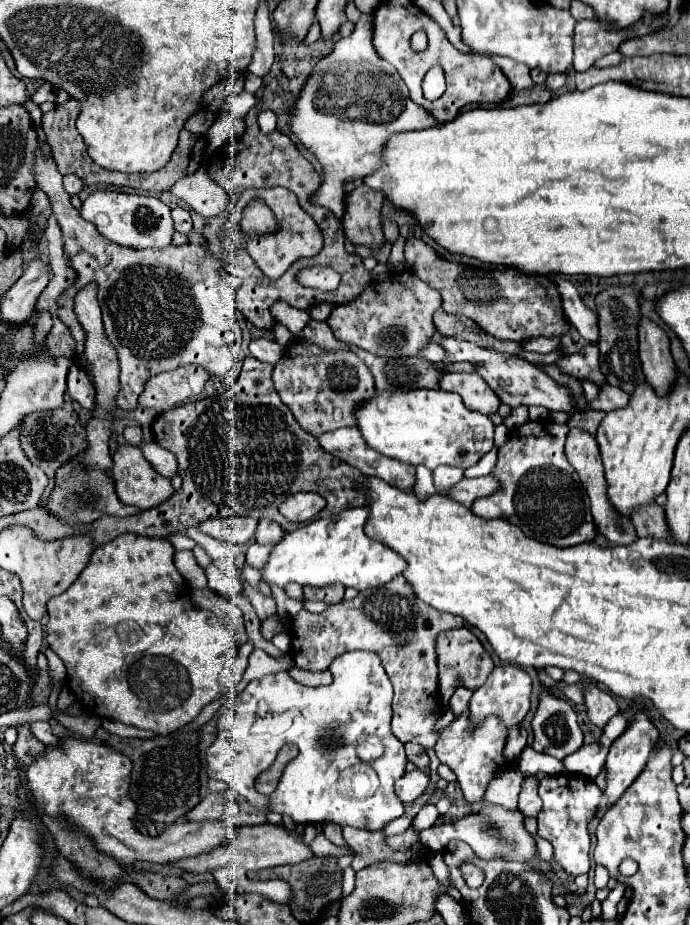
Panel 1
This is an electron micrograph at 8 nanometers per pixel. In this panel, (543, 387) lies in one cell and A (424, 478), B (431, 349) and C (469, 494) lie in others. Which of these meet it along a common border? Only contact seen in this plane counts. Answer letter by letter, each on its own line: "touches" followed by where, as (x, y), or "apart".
A: apart
B: touches (442, 354)
C: apart

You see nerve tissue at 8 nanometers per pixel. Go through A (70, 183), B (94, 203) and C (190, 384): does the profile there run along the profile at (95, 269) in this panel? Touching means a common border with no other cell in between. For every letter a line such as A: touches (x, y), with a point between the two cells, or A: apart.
A: touches (64, 187)
B: touches (116, 242)
C: touches (172, 370)

